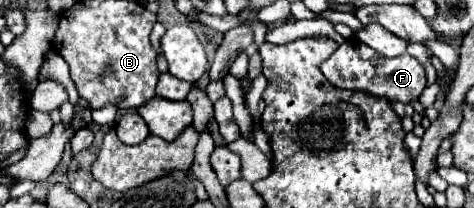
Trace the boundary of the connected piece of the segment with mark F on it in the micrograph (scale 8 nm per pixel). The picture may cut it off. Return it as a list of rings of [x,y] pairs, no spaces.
[[[347,40],[337,48],[337,52],[321,66],[325,78],[339,88],[355,90],[355,92],[369,92],[373,96],[385,96],[387,100],[399,100],[403,104],[409,104],[411,100],[417,100],[427,86],[427,74],[423,64],[409,56],[401,54],[397,58],[385,58],[383,54],[377,54],[373,48],[365,46],[363,42]]]

